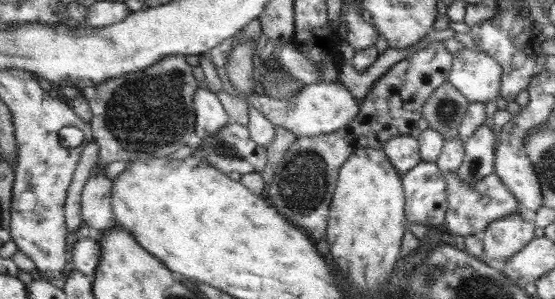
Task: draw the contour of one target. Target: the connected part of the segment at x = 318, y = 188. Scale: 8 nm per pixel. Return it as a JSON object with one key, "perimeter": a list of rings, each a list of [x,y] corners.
{"perimeter":[[[443,40],[423,49],[417,46],[415,50],[409,50],[403,60],[394,64],[374,83],[362,101],[362,111],[346,127],[331,134],[304,136],[295,141],[277,166],[273,180],[266,186],[269,202],[291,224],[311,232],[309,236],[313,240],[325,240],[330,222],[330,204],[343,164],[357,149],[383,149],[384,144],[394,136],[413,135],[417,139],[422,132],[417,126],[421,116],[424,116],[424,104],[437,88],[448,82],[453,60],[455,56],[445,48]]]}

